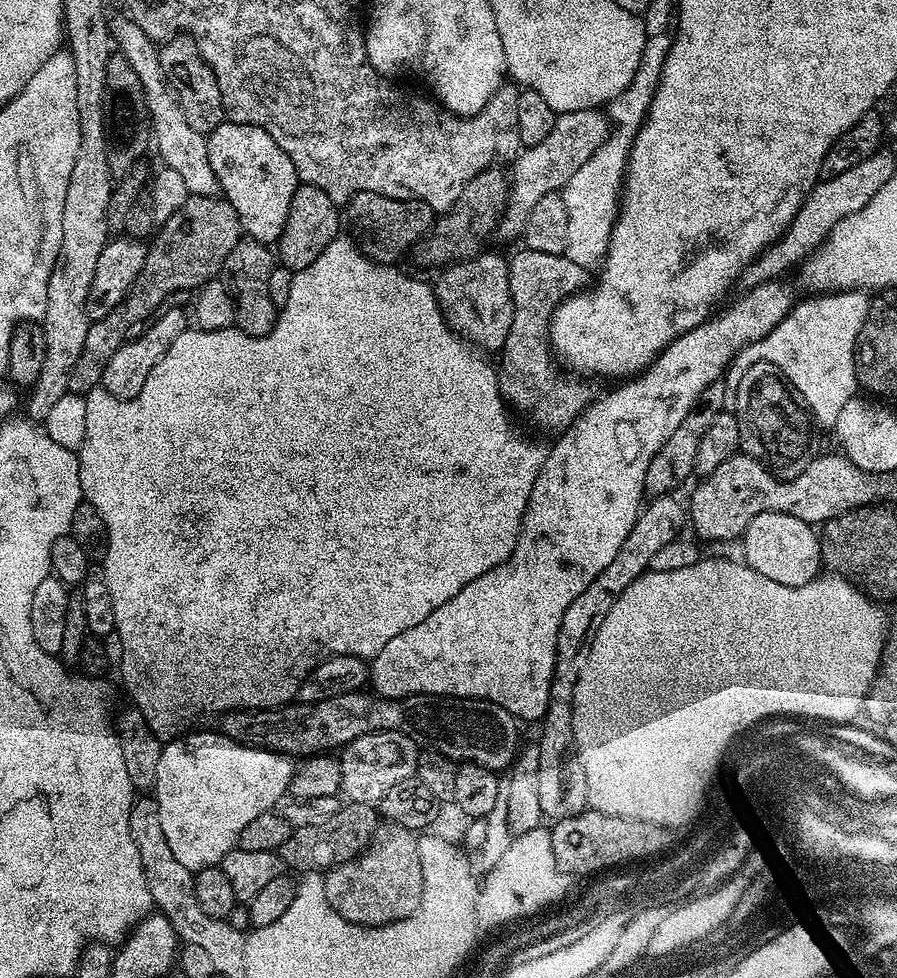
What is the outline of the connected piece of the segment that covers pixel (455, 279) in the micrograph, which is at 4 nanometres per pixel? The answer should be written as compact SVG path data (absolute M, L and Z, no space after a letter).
M481 251L479 254L467 259L458 260L454 264L447 265L444 272L437 280L434 280L436 301L440 307L440 313L444 315L444 321L452 327L453 332L461 340L468 341L473 348L481 353L499 353L506 342L506 334L510 334L510 322L514 322L514 306L510 298L510 274L508 273L508 260L500 257L496 252Z

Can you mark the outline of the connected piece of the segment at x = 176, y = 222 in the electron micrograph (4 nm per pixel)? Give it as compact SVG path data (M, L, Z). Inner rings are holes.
M219 195L188 196L186 202L182 202L175 214L170 214L168 221L159 225L158 231L151 237L142 270L138 270L138 278L134 278L134 286L130 286L126 298L122 298L122 302L118 302L106 318L89 323L82 354L70 370L69 393L86 394L97 387L103 381L106 362L110 362L110 358L114 358L117 350L129 339L133 331L131 328L155 317L165 307L170 294L191 293L208 281L217 279L220 268L226 262L226 254L234 250L241 238L240 219L228 200Z

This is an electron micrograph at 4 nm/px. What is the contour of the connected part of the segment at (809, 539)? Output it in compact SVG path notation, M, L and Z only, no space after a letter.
M781 512L758 514L748 523L742 543L743 563L762 574L762 578L770 578L770 582L782 582L782 586L796 588L810 583L821 571L820 537L817 529L802 522L802 518L794 518Z

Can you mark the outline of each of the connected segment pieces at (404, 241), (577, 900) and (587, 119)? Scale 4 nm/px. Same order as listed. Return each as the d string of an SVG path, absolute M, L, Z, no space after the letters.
M359 192L346 205L346 224L352 227L351 235L360 251L376 263L389 266L400 262L396 260L403 258L408 247L409 251L427 237L433 219L432 208L420 200L386 198L373 192Z
M529 834L515 836L501 854L496 866L485 876L485 886L479 902L481 927L502 926L520 918L526 918L556 903L553 929L569 926L577 928L582 922L592 920L590 898L595 877L574 875L557 866L551 835Z
M583 108L573 112L562 112L557 115L550 135L538 146L530 146L516 153L511 161L508 200L504 211L496 223L495 235L519 237L524 230L526 218L530 218L530 210L534 210L539 200L546 194L560 192L574 178L574 170L578 166L586 166L590 154L602 146L610 131L608 117L600 108Z

